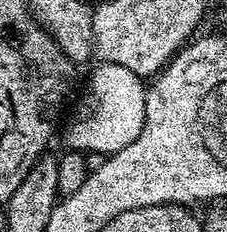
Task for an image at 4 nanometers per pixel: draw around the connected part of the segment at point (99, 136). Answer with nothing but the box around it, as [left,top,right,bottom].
[61,62,146,156]

